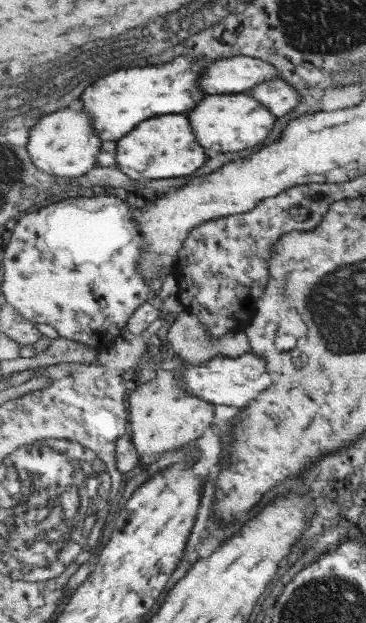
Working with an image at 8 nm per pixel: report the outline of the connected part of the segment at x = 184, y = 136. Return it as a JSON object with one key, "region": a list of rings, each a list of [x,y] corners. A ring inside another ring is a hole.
{"region":[[[186,114],[160,115],[140,123],[130,134],[117,141],[117,168],[134,180],[188,176],[206,164],[210,152],[204,152],[194,136],[194,125]],[[176,164],[176,166],[174,166]]]}

